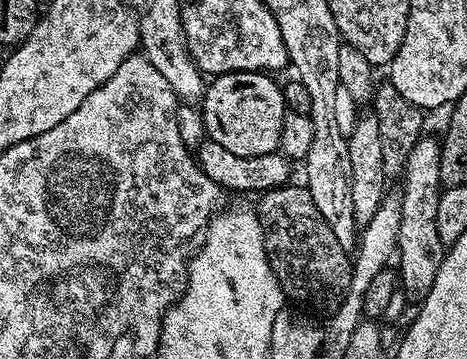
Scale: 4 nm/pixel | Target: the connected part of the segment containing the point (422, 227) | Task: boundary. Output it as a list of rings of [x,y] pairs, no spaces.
[[[429,137],[420,138],[405,163],[402,176],[404,191],[400,195],[400,238],[398,240],[398,283],[410,298],[423,300],[432,288],[434,277],[446,254],[446,245],[438,233],[438,201],[440,181],[440,143]]]

